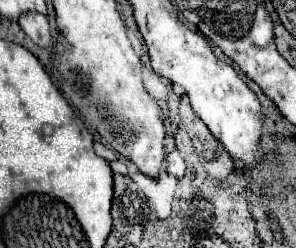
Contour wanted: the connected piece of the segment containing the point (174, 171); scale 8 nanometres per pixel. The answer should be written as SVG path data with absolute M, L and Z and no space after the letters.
M174 150L174 152L170 152L170 154L166 156L166 168L168 168L168 172L170 172L172 176L176 176L176 178L182 178L182 176L184 176L186 162L184 162L184 158L180 156L178 150Z

